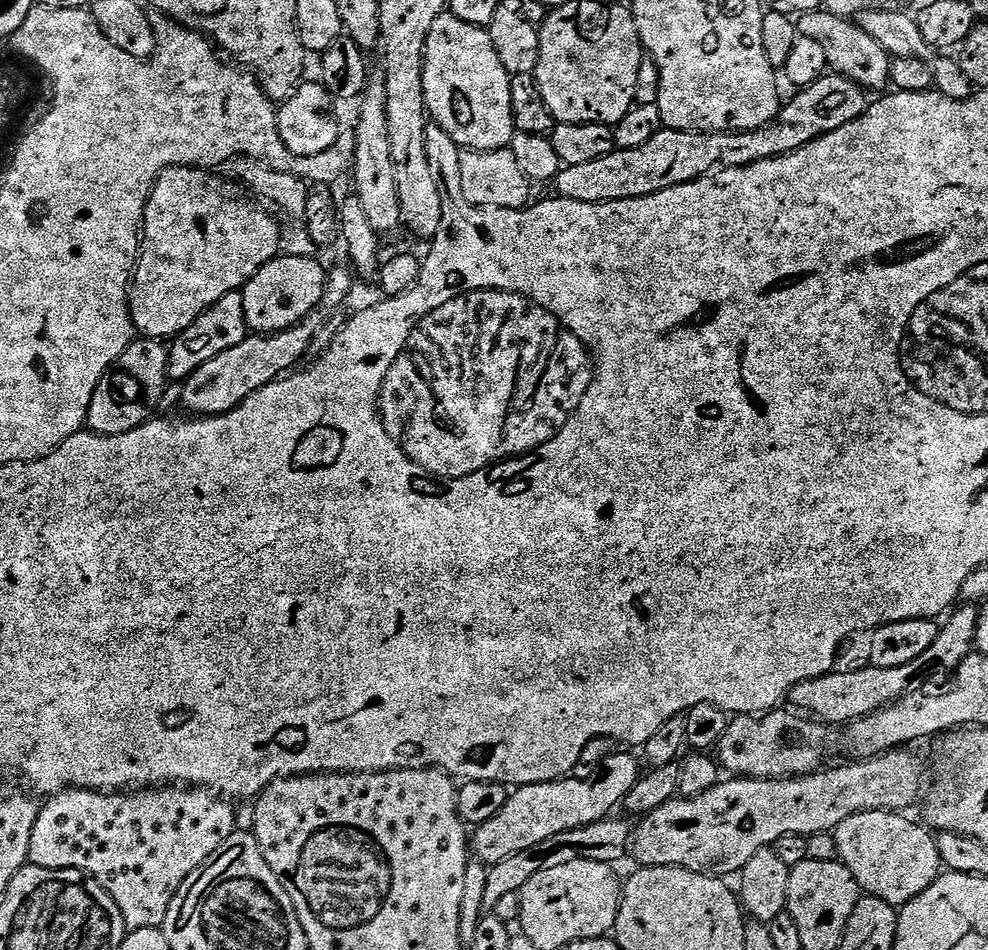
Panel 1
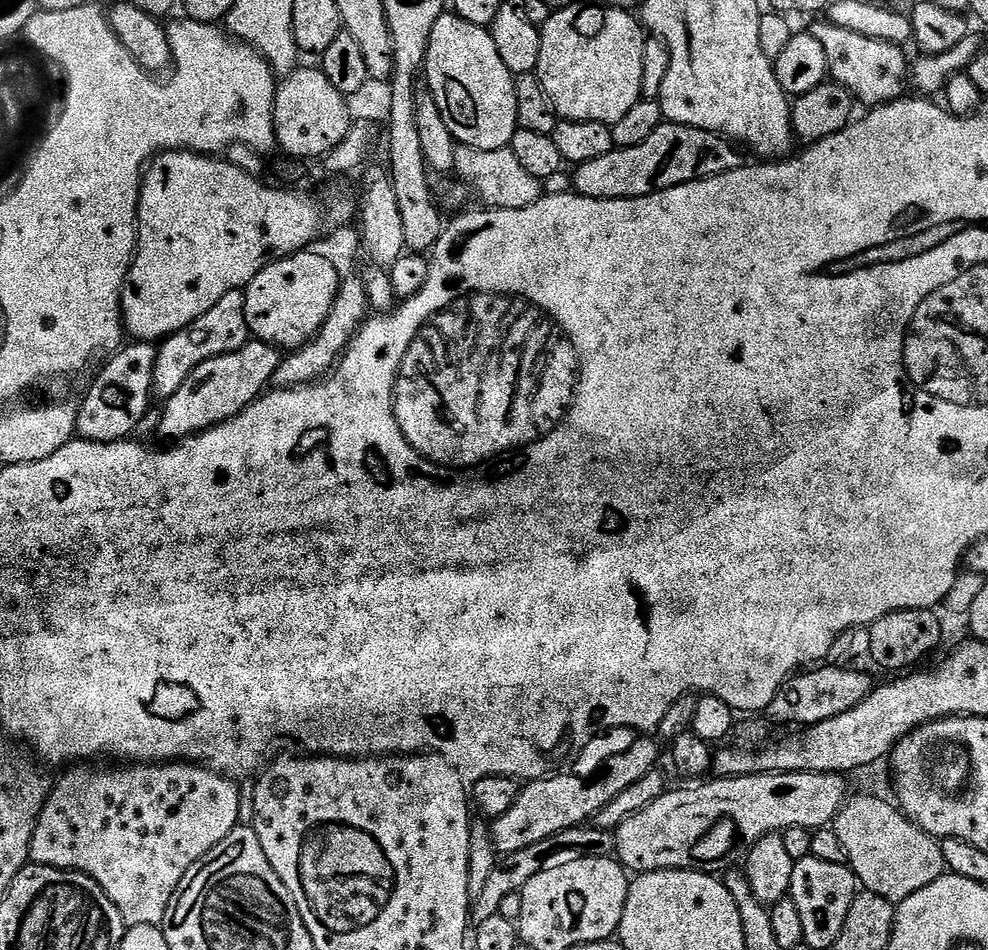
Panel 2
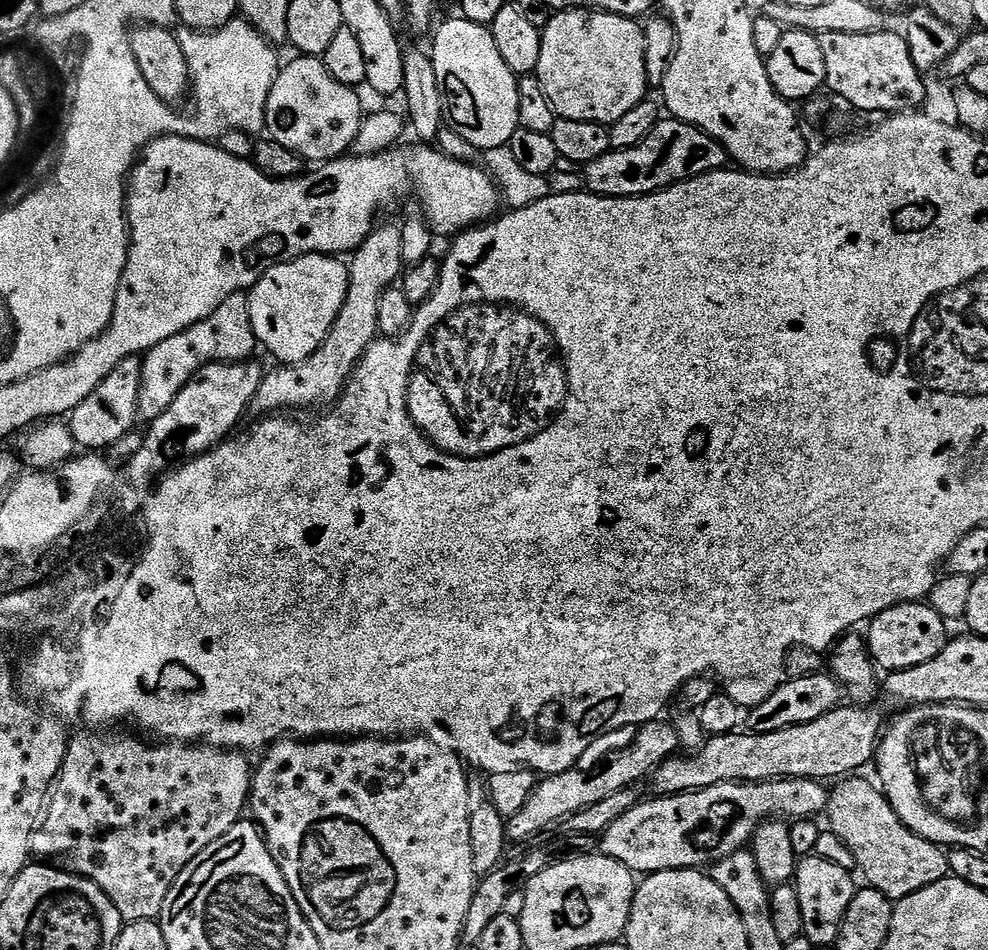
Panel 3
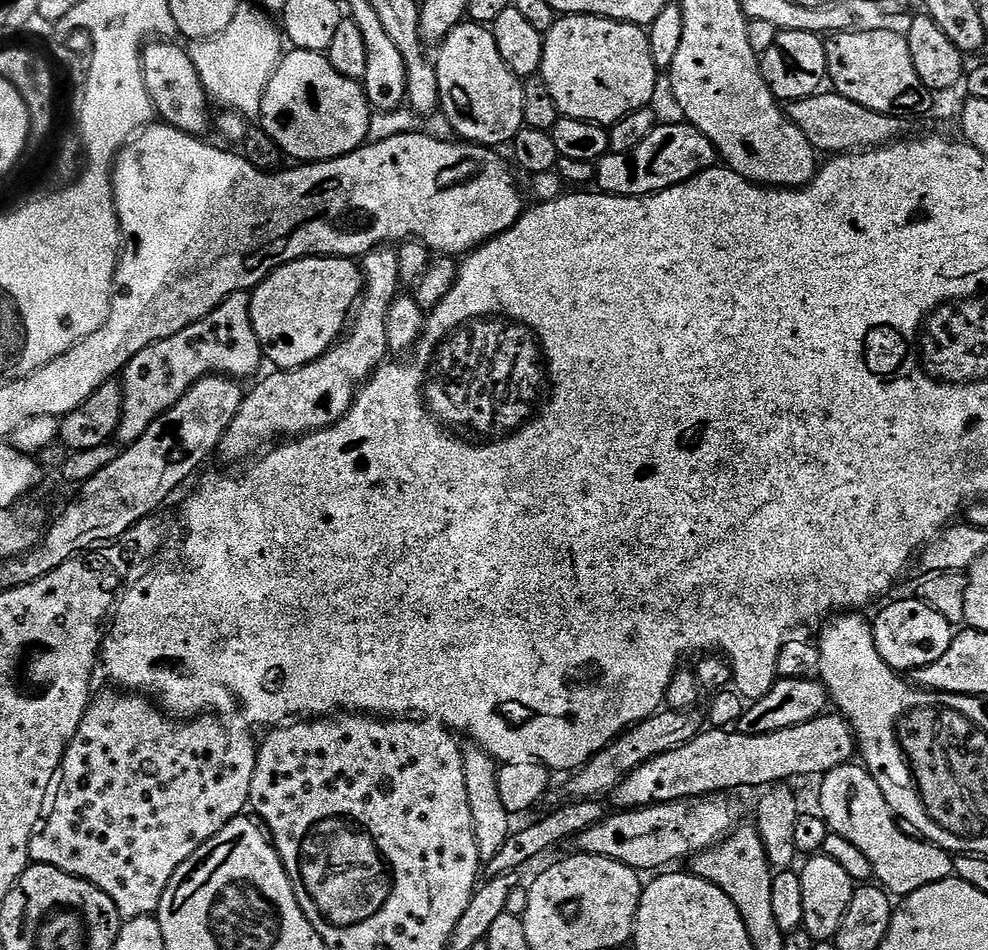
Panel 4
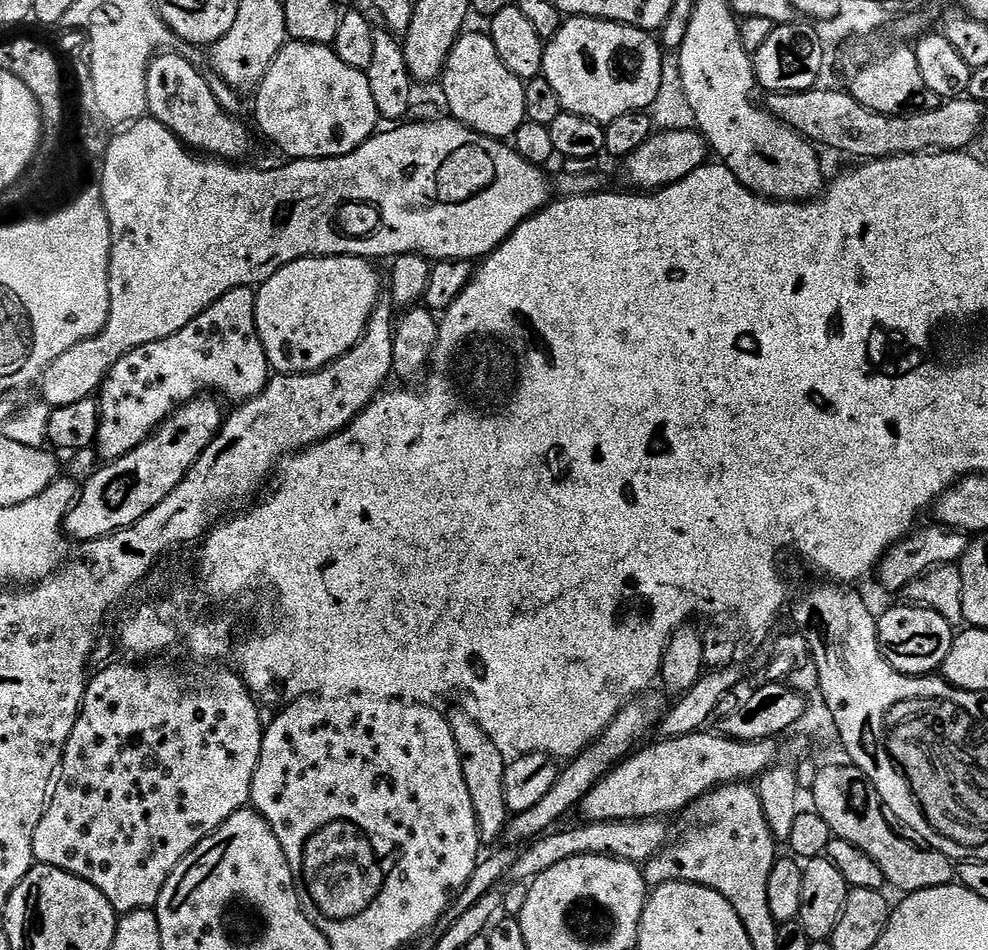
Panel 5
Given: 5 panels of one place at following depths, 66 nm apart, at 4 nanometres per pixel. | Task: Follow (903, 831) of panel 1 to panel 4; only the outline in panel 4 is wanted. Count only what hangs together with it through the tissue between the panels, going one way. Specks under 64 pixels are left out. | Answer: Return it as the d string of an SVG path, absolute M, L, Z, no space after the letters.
M849 762L825 772L818 780L819 792L818 815L828 824L829 833L858 846L858 850L866 854L879 887L893 897L906 897L922 890L922 886L942 882L953 875L953 857L938 845L905 831L863 763Z

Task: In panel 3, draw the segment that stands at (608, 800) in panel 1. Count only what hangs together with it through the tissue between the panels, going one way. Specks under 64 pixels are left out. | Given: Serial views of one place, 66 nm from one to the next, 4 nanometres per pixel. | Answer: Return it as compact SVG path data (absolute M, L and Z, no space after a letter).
M658 719L639 725L635 729L636 737L625 748L614 749L601 764L594 765L589 772L584 766L577 766L562 774L543 777L537 783L534 794L530 794L526 806L522 806L518 814L507 817L509 841L532 840L551 824L563 825L574 814L578 814L578 810L595 806L610 794L618 794L618 790L637 787L641 783L639 780L647 781L658 766L662 766L681 751L679 734L676 733L674 724L664 723L663 719Z

